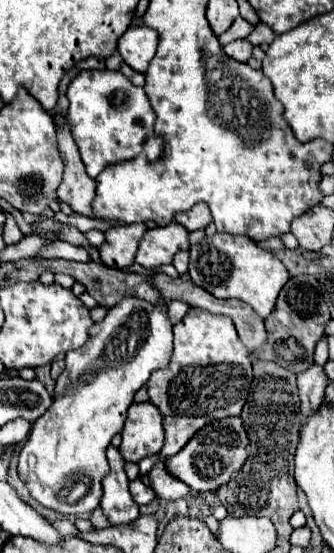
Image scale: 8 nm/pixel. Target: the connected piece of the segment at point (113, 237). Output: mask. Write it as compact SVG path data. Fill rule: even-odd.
M130 224L130 226L116 226L104 232L106 240L98 248L102 264L120 270L132 266L144 230L146 230L144 224Z

